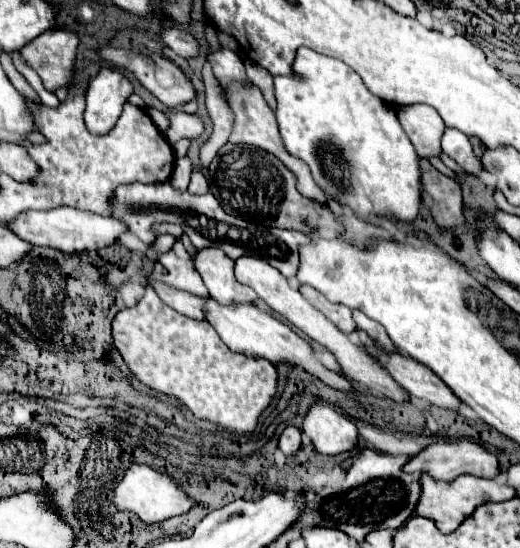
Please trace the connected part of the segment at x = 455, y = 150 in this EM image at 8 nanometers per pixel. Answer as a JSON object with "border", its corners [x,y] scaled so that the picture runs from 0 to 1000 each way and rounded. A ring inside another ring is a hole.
{"border":[[[856,234],[848,252],[848,270],[860,285],[867,285],[898,318],[921,321],[921,307],[929,303],[925,292],[913,285],[902,252],[883,241],[879,234]]]}

